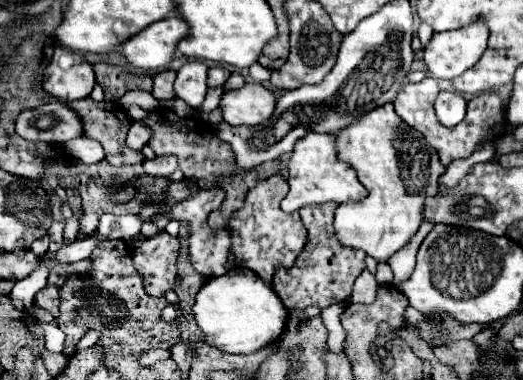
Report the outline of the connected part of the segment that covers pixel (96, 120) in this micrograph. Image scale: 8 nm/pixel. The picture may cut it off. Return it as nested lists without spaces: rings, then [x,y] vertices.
[[[79,99],[71,101],[69,107],[73,107],[79,117],[83,119],[85,135],[99,141],[105,149],[105,159],[111,161],[111,165],[139,165],[145,161],[141,151],[129,149],[125,143],[127,129],[131,125],[131,117],[123,111],[119,103],[95,103],[93,99]]]

